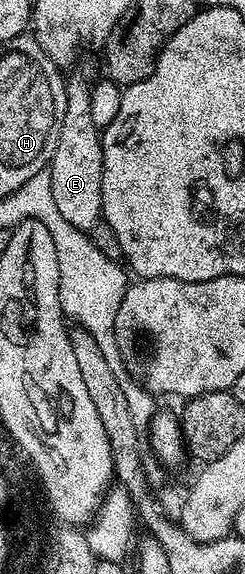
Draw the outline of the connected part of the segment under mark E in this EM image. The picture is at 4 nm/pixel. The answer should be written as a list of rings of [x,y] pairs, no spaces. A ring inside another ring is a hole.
[[[70,77],[67,84],[67,109],[59,131],[59,145],[49,165],[51,193],[57,210],[75,228],[90,230],[103,214],[103,137],[89,114],[92,81]]]

